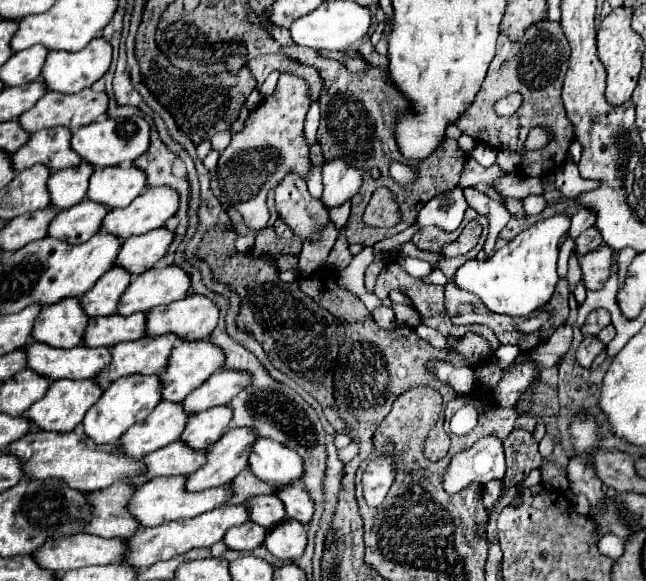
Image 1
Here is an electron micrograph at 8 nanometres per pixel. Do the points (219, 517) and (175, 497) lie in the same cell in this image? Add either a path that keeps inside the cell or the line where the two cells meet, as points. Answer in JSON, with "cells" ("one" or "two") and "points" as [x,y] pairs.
{"cells":"two","points":[[141,527],[156,527],[160,524],[167,524],[176,520],[195,518],[200,514],[204,514],[204,512],[209,512],[214,508],[229,504]]}

